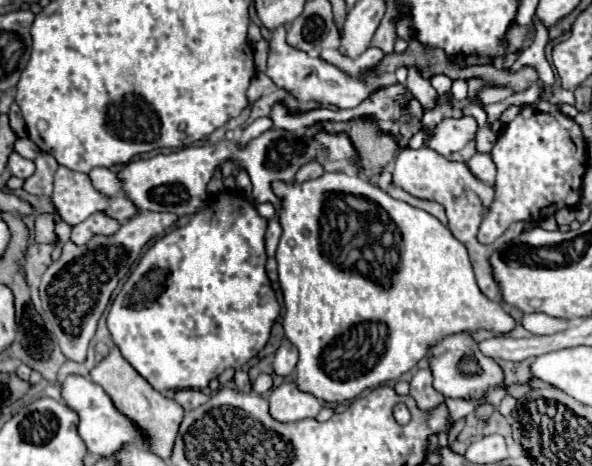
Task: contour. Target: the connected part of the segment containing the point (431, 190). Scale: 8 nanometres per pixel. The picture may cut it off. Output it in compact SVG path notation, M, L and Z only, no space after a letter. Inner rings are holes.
M420 147L420 149L402 149L398 151L398 157L396 157L396 167L394 167L394 183L398 187L402 187L406 193L410 193L412 197L420 197L420 199L430 199L430 201L438 201L444 205L446 209L446 215L448 215L448 225L450 225L450 231L452 235L466 245L468 253L470 253L470 263L474 267L474 275L476 275L476 283L480 287L480 291L496 301L500 291L498 291L498 285L492 277L492 271L488 269L488 253L492 253L492 249L498 249L502 247L504 243L512 241L516 235L520 235L522 227L524 227L524 221L516 221L514 225L510 225L504 235L492 243L492 245L482 245L478 243L476 239L476 231L480 227L480 221L486 217L486 213L490 211L492 207L492 201L496 197L496 191L494 191L494 185L488 185L484 181L480 181L470 169L466 163L462 161L450 161L446 159L444 155L436 153L434 149L430 147Z

